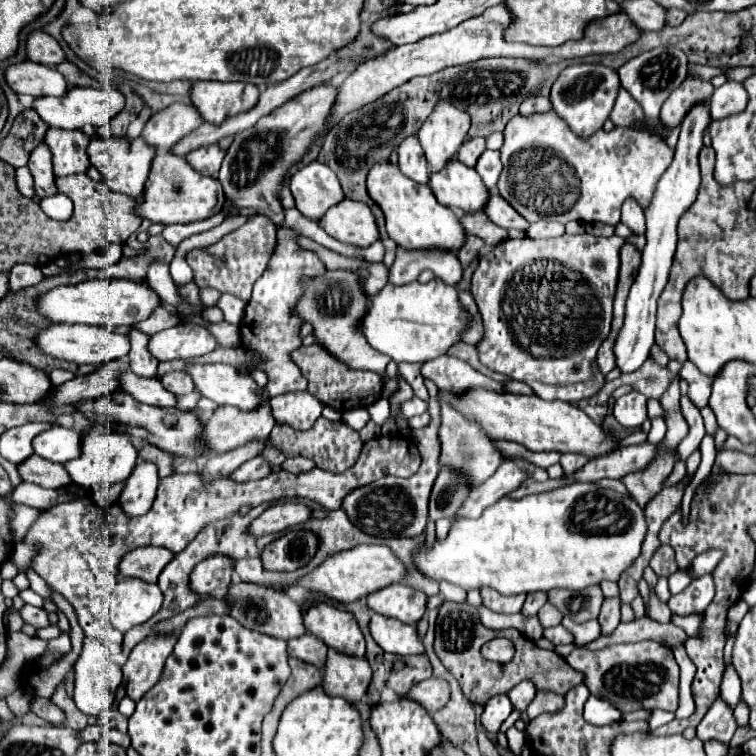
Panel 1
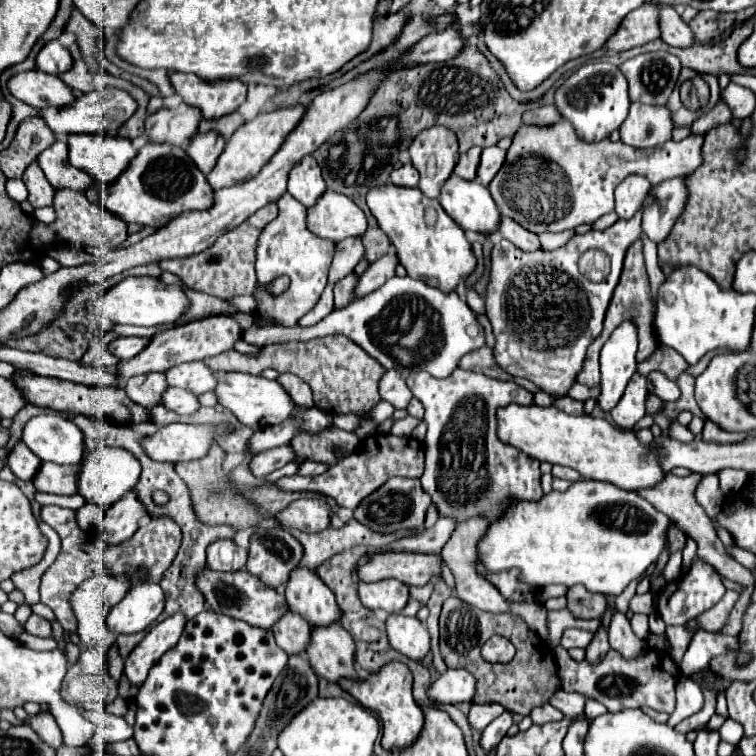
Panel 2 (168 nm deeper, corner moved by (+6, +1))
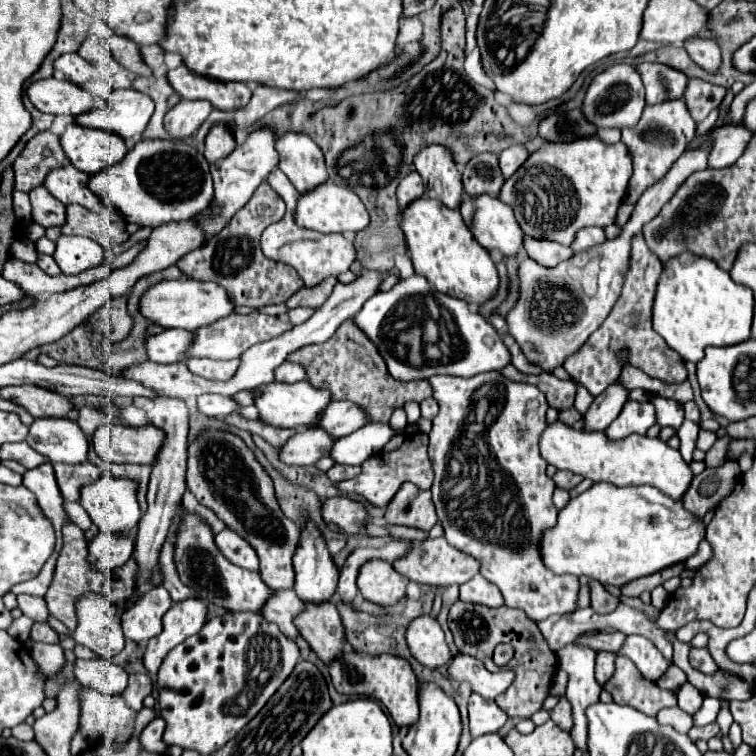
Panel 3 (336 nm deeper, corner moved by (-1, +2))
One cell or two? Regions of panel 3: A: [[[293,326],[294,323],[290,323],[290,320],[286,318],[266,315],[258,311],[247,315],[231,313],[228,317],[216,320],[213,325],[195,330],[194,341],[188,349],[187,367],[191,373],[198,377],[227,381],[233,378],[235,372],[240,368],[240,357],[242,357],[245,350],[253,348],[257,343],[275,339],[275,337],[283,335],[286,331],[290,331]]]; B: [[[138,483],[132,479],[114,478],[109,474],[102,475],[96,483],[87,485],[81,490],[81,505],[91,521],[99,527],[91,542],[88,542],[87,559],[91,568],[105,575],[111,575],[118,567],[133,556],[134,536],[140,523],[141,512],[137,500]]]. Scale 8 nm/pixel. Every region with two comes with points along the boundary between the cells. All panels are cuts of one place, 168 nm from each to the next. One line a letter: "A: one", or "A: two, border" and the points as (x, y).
A: two, border (188, 358), (214, 358), (239, 358)
B: two, border (101, 532), (107, 532), (116, 537), (132, 535)

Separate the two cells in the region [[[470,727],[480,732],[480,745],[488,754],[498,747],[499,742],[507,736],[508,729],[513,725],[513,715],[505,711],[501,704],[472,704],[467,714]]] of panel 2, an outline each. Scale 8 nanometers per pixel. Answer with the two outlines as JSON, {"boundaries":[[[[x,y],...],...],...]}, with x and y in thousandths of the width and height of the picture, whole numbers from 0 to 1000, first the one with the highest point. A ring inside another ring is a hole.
{"boundaries":[[[[624,931],[620,943],[618,944],[618,950],[622,962],[630,968],[636,968],[667,942],[668,938],[663,931]]],[[[668,940],[663,947],[659,947],[656,952],[652,952],[640,967],[635,968],[636,975],[634,976],[634,983],[644,997],[649,992],[657,991],[664,976],[671,974],[672,964],[679,959],[677,951],[677,943]]]]}

